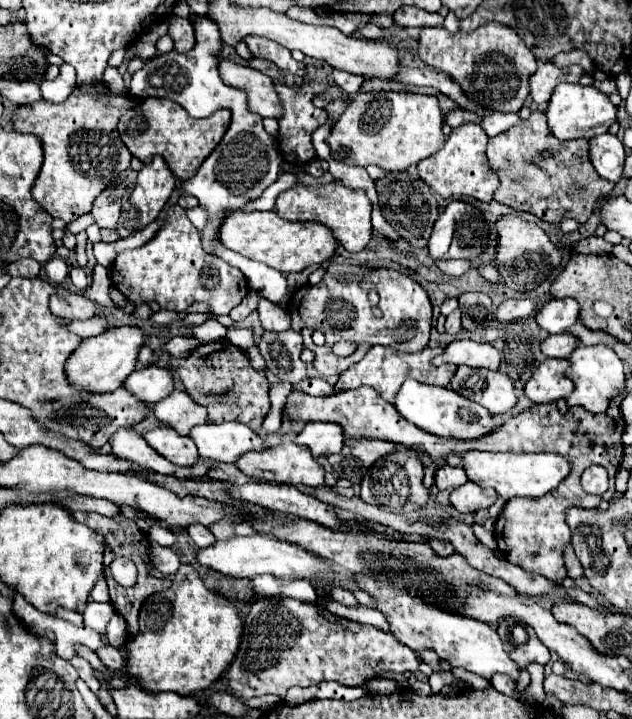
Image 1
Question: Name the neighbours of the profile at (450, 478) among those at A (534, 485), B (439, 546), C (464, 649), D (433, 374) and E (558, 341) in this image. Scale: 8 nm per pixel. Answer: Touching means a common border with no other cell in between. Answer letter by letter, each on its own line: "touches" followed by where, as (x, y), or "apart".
A: touches (465, 472)
B: apart
C: apart
D: apart
E: apart

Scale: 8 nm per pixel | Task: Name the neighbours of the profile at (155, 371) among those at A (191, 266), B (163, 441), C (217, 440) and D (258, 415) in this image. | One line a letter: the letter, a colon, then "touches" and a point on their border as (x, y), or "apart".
A: apart
B: apart
C: apart
D: touches (171, 371)

